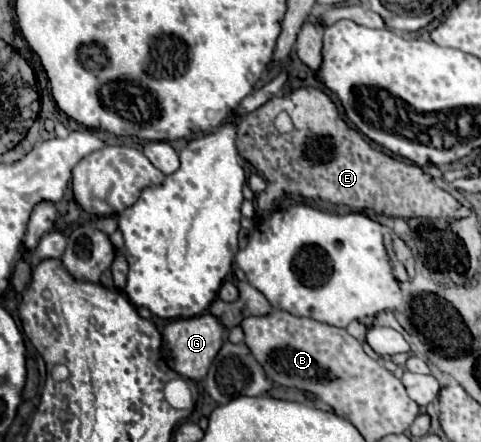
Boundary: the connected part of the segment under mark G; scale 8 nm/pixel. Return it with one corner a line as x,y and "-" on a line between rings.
205,312
195,318
171,320
163,330
163,342
165,342
167,350
171,352
169,366
175,368
175,372
185,378
201,380
203,376
207,376
207,370
209,370
213,358
217,356
217,352
221,350
225,336
227,336
227,330
223,330
223,324
211,312

